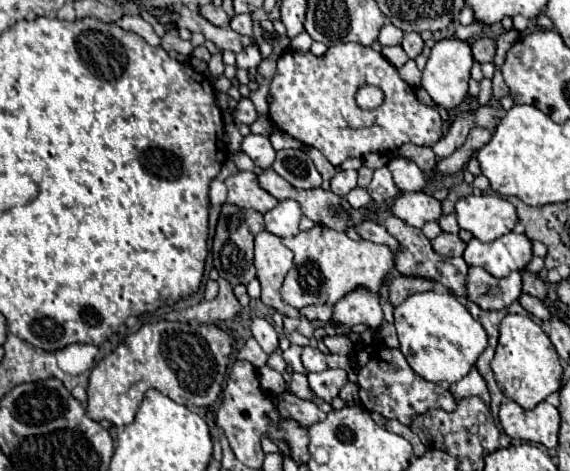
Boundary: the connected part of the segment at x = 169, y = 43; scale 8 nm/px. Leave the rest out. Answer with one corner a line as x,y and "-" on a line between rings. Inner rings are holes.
172,27
172,29
168,29
168,31
164,33
164,37
162,37
162,49
166,49
166,51
176,51
176,53
182,53
182,55
190,55
190,53
192,53
190,41
182,41
182,39
178,37
178,29
176,29
176,27

